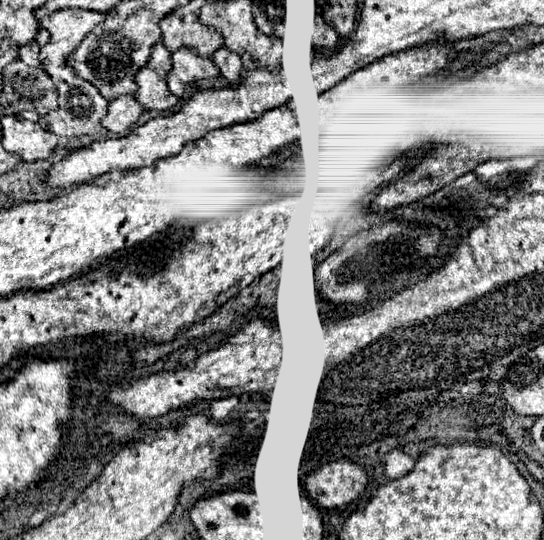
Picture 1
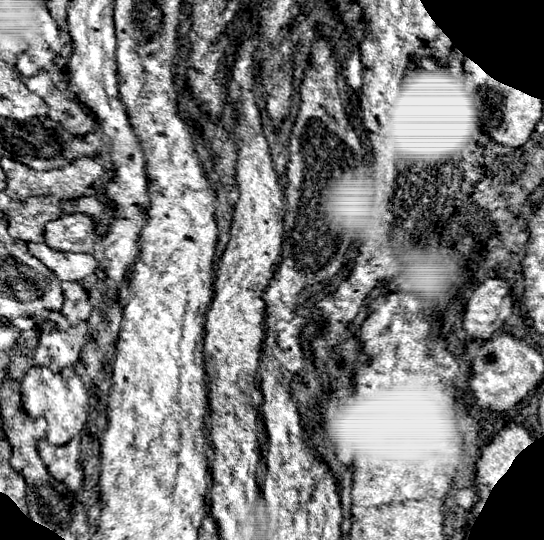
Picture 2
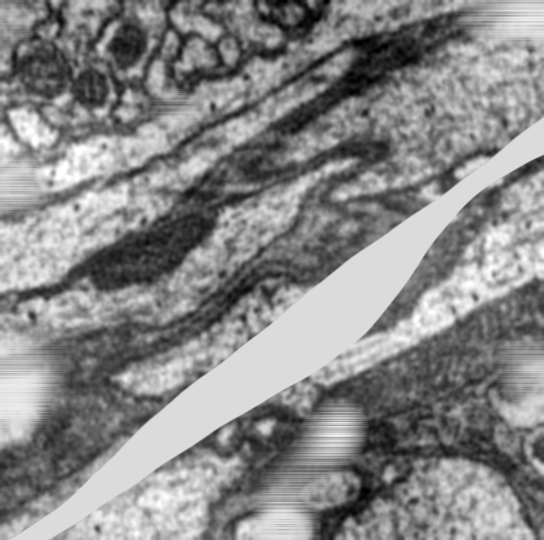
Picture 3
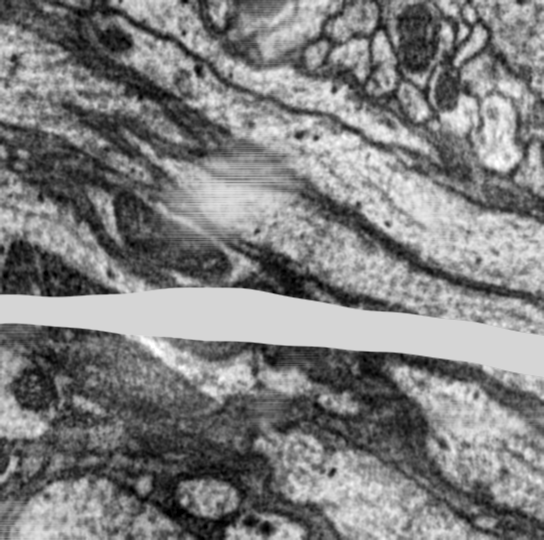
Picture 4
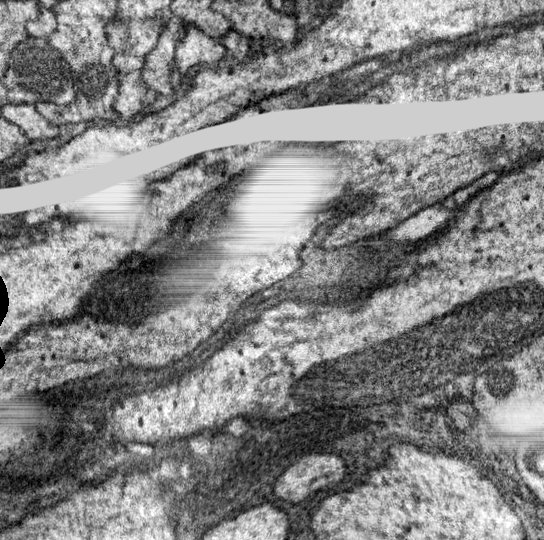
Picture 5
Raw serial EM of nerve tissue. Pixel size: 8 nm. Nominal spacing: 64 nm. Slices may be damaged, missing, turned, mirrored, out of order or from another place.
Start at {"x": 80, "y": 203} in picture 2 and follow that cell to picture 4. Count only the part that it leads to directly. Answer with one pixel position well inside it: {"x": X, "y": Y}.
{"x": 314, "y": 53}

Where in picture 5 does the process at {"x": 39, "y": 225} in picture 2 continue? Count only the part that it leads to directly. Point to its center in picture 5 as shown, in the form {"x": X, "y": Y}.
{"x": 195, "y": 7}

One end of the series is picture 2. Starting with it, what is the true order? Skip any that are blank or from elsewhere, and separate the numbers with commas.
2, 4, 1, 3, 5

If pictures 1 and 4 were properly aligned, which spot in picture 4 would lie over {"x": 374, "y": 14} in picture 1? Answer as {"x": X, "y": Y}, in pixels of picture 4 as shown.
{"x": 184, "y": 0}

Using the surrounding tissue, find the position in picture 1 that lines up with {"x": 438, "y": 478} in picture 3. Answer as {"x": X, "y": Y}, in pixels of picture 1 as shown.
{"x": 439, "y": 465}

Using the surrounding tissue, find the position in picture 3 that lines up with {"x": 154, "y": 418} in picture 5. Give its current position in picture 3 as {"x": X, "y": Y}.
{"x": 144, "y": 380}

